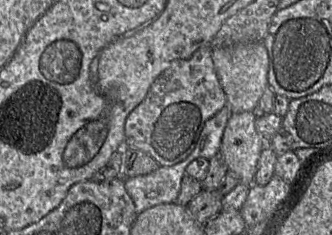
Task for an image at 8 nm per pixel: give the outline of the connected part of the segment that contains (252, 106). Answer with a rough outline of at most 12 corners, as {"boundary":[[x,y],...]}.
{"boundary":[[263,42],[212,48],[231,112],[256,111],[268,86]]}

